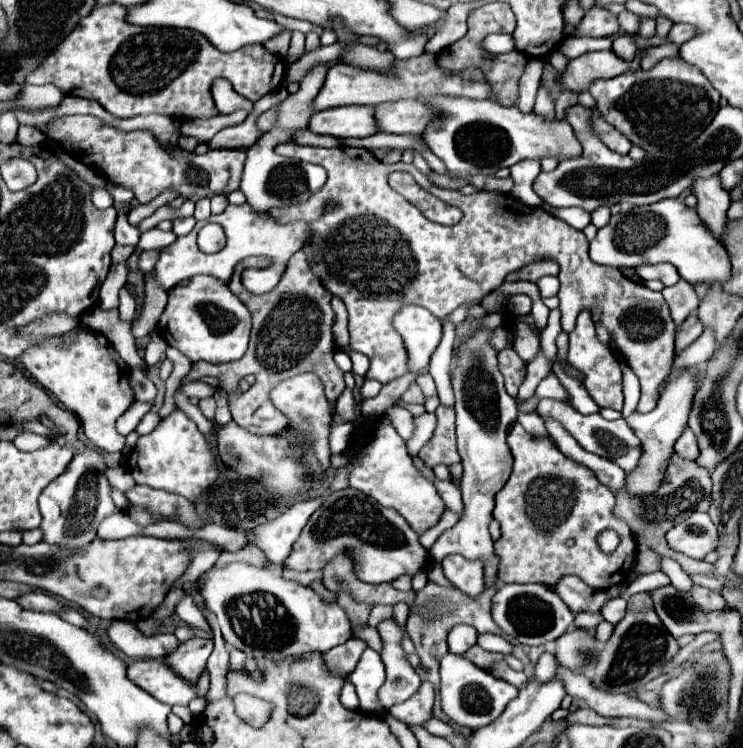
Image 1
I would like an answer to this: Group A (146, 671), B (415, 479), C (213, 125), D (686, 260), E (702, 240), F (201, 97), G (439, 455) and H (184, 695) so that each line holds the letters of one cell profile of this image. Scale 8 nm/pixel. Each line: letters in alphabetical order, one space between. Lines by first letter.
A H
B
C
D E
F
G

